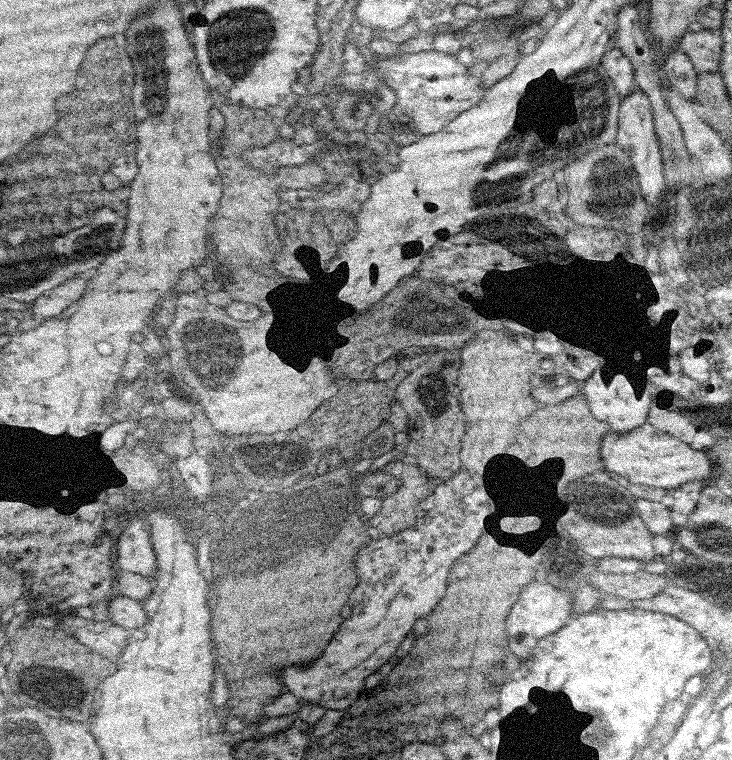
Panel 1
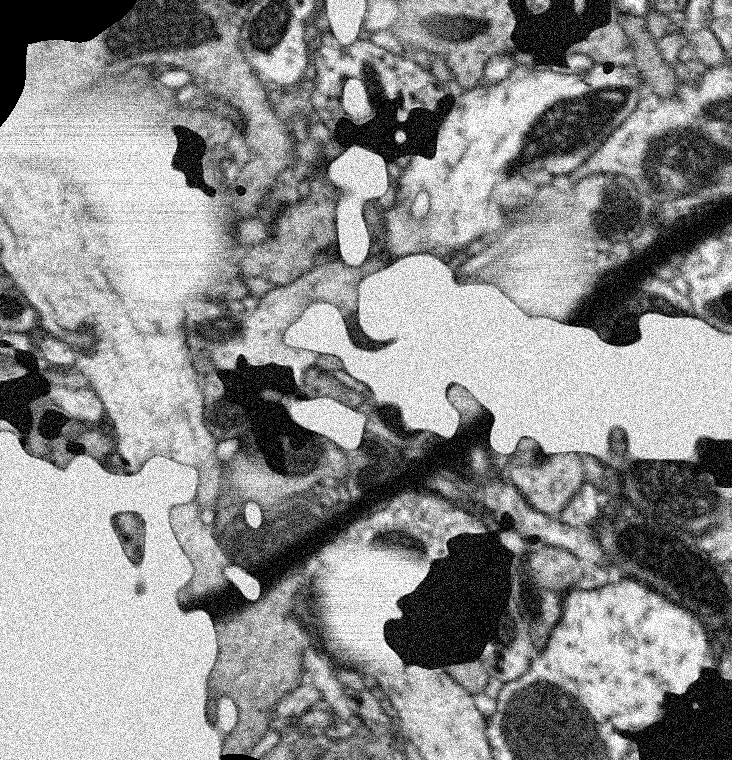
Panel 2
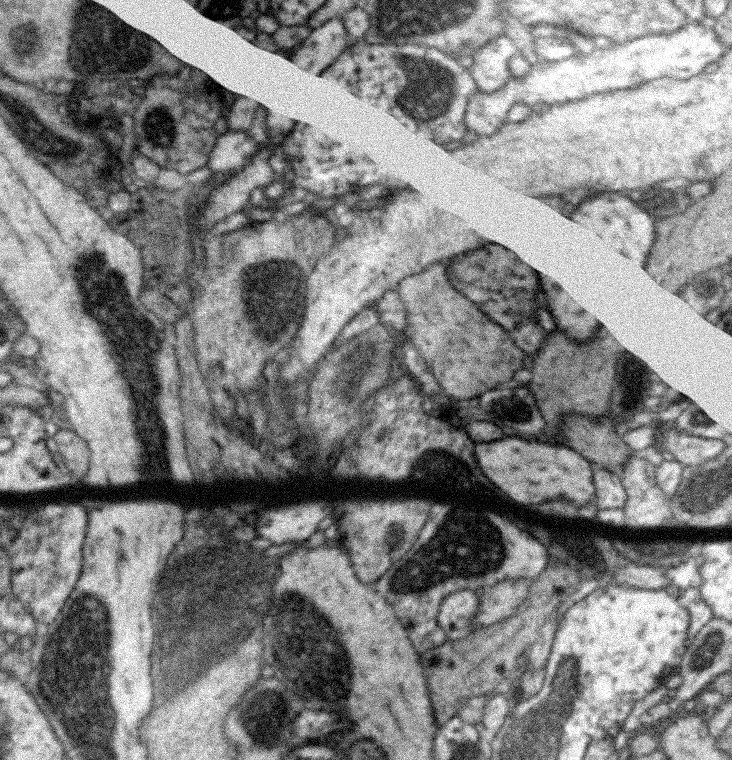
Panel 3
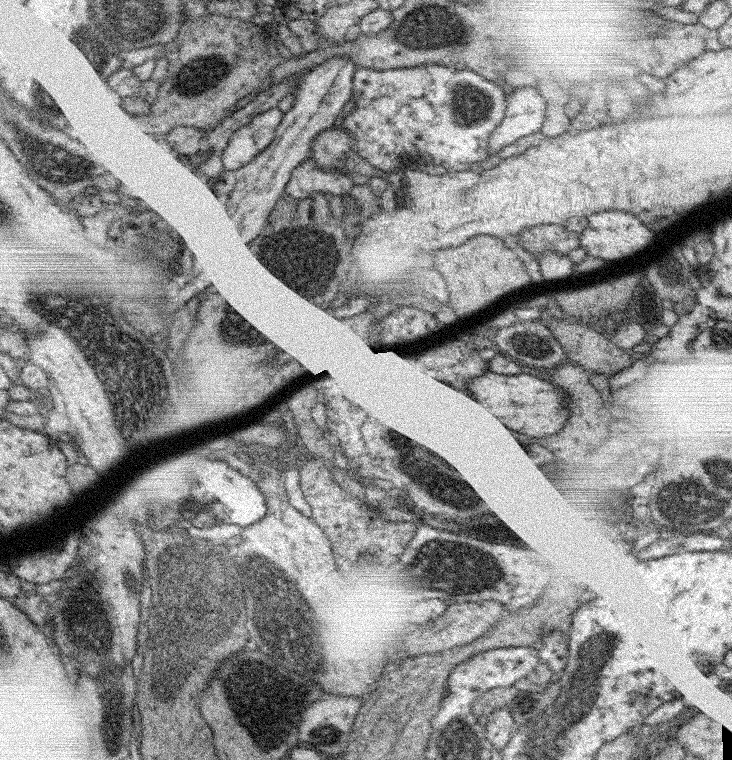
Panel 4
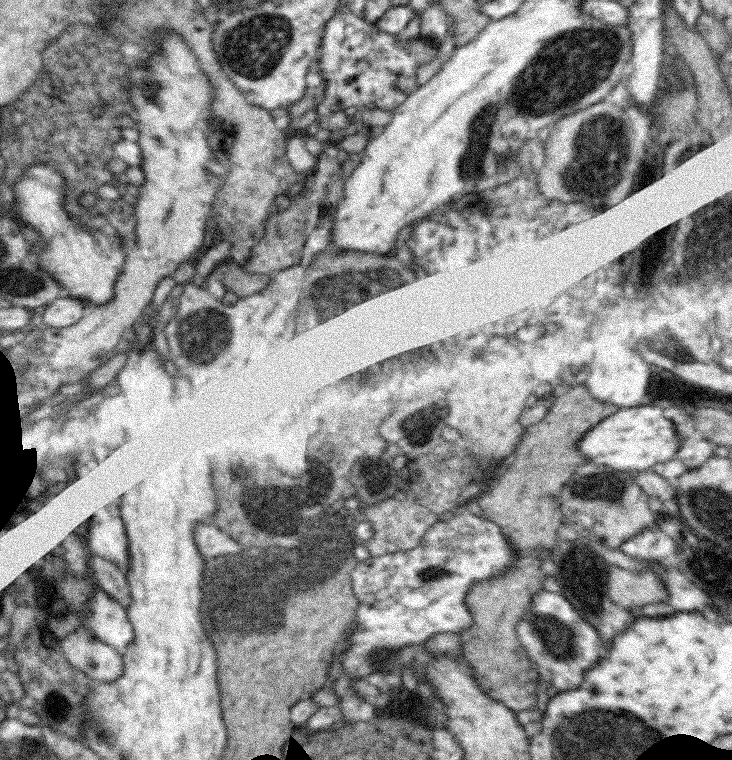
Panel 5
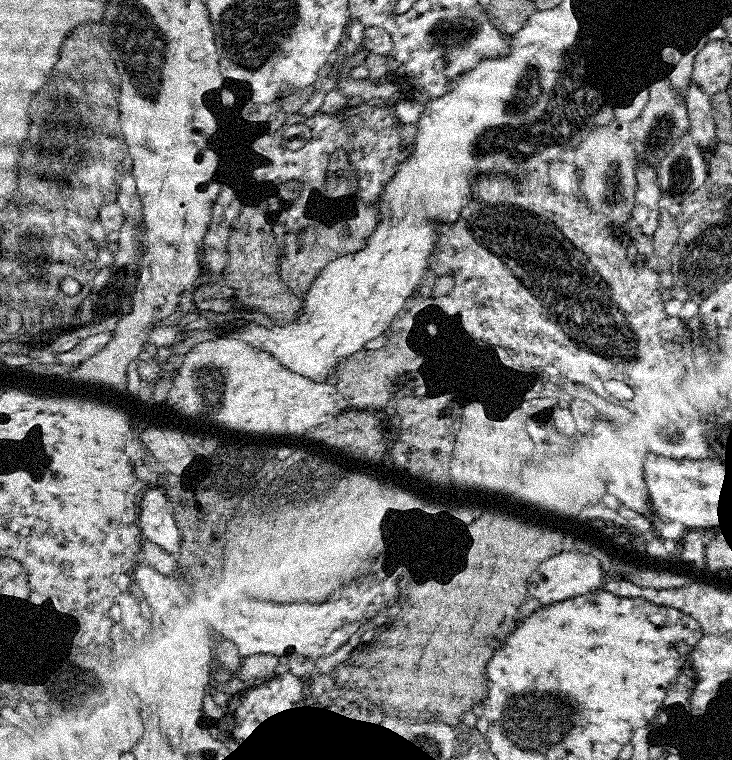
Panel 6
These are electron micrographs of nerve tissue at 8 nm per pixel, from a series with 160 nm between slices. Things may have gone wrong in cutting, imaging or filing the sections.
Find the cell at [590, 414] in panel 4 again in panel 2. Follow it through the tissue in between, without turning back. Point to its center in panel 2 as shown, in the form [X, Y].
[548, 475]

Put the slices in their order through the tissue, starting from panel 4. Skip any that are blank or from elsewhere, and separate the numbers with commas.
4, 3, 2, 5, 1, 6

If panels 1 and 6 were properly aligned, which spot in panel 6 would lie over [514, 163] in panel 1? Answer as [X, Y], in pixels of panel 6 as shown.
[514, 138]

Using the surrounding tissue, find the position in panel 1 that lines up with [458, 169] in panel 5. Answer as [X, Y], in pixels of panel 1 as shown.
[481, 199]

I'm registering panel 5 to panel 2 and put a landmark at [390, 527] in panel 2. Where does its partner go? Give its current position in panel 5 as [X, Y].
[427, 558]

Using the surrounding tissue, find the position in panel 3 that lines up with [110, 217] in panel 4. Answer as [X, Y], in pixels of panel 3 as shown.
[111, 201]

